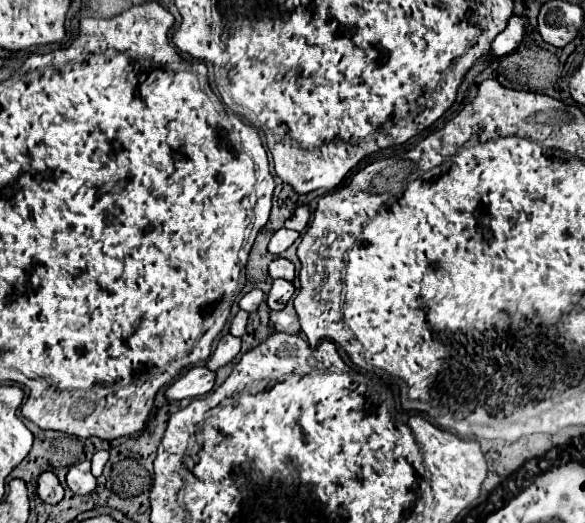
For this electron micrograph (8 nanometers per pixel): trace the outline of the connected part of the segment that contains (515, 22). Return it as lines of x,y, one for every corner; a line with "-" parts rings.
519,16
509,18
507,28
491,42
489,54
491,54
491,56
505,56
505,54
513,52
513,50
519,46
521,38
523,38
525,26
527,26
527,20
525,20
525,18
519,18

